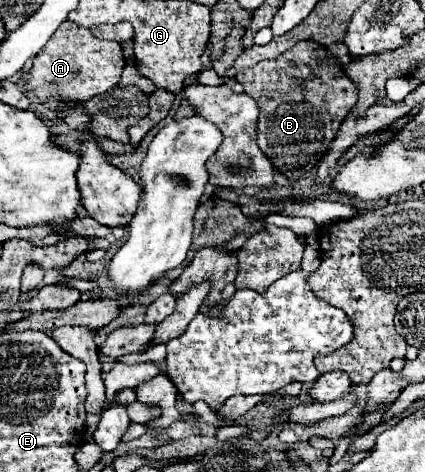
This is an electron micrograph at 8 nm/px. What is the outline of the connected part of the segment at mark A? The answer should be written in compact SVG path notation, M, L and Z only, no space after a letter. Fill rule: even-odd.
M63 21L43 51L35 57L33 67L27 73L21 71L19 83L33 91L49 111L61 117L61 113L83 105L91 97L101 95L117 85L123 65L125 57L117 41L101 41L93 37L89 29L79 27L73 21Z

